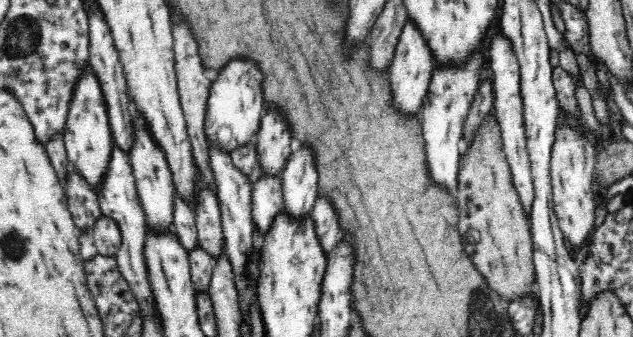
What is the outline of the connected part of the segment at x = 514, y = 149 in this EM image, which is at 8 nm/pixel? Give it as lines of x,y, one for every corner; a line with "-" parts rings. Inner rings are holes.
498,33
492,38
490,50
490,68
493,74
494,83
494,106
493,112
498,119
500,125
502,144
506,159
510,165
512,173
512,180
519,199
523,207
523,213
526,215
528,221
532,216
533,202
534,202
534,183
531,171
531,162
529,159
527,149
527,138
525,131
525,122
523,117
523,99
521,97
521,82
520,82
520,66
513,52
513,47
510,39
502,33

